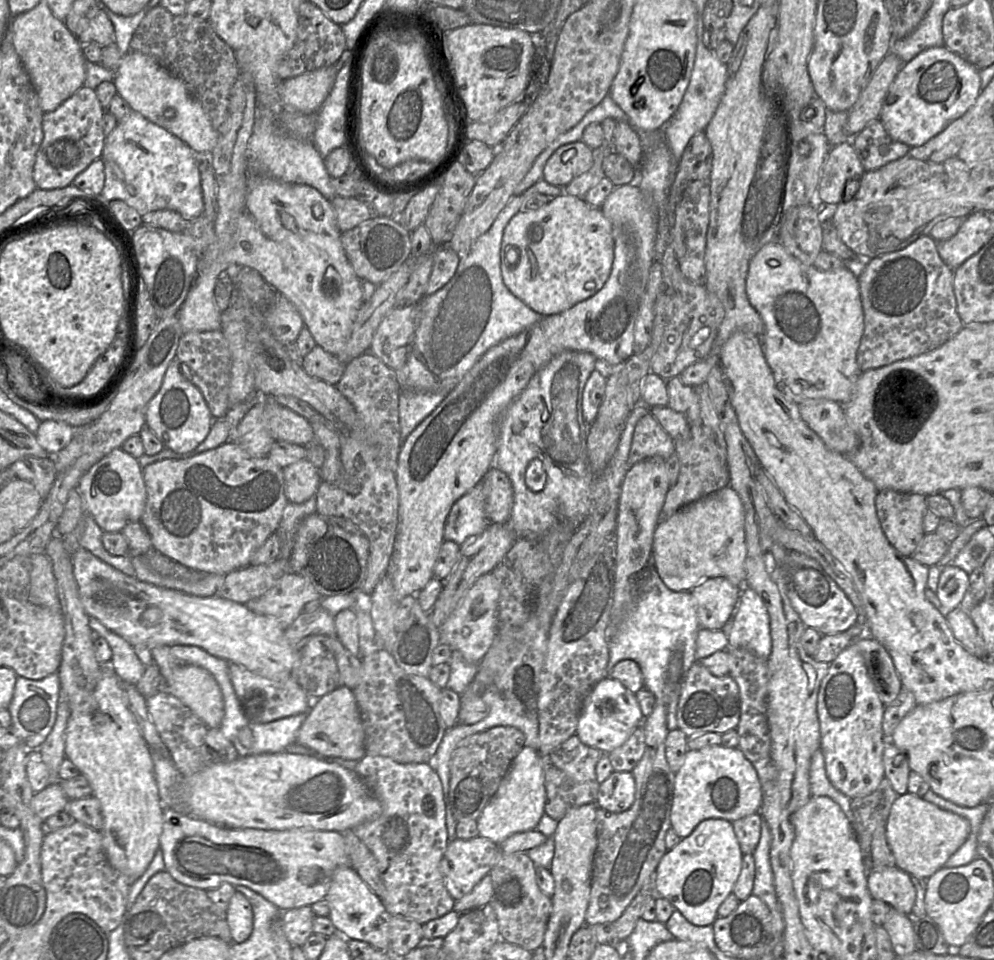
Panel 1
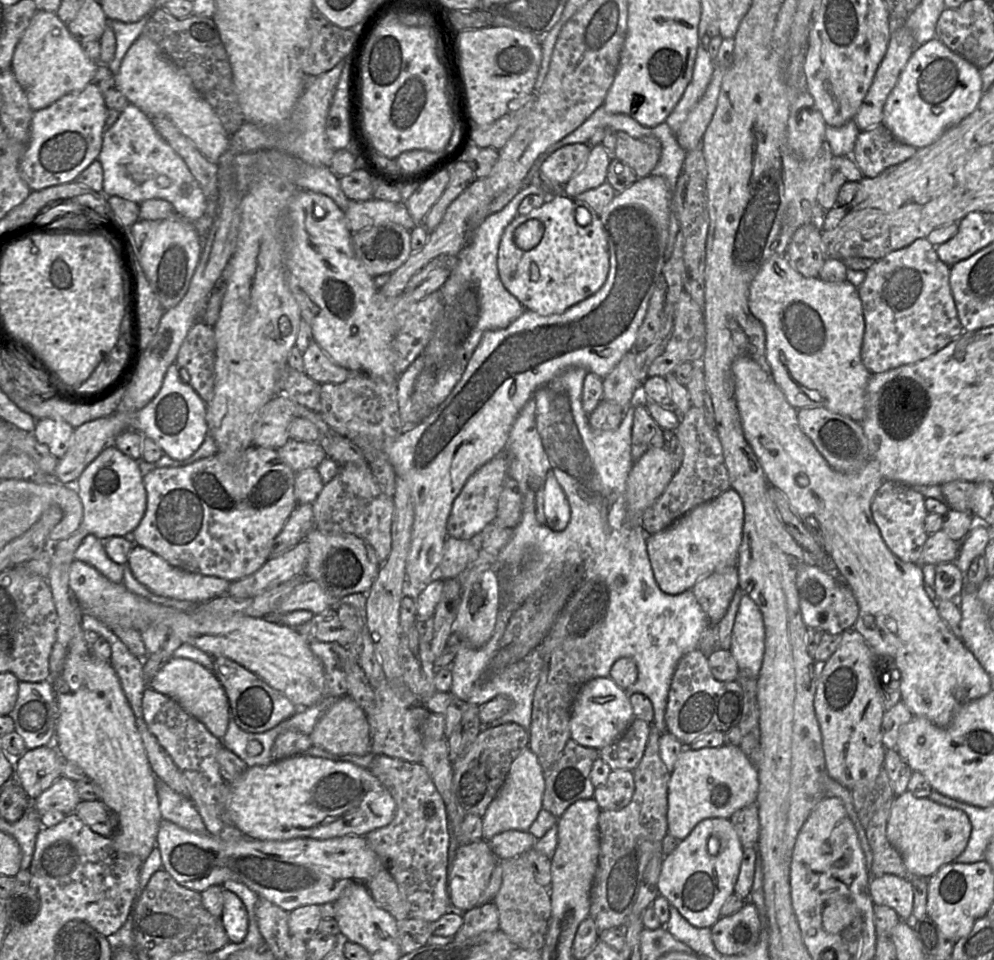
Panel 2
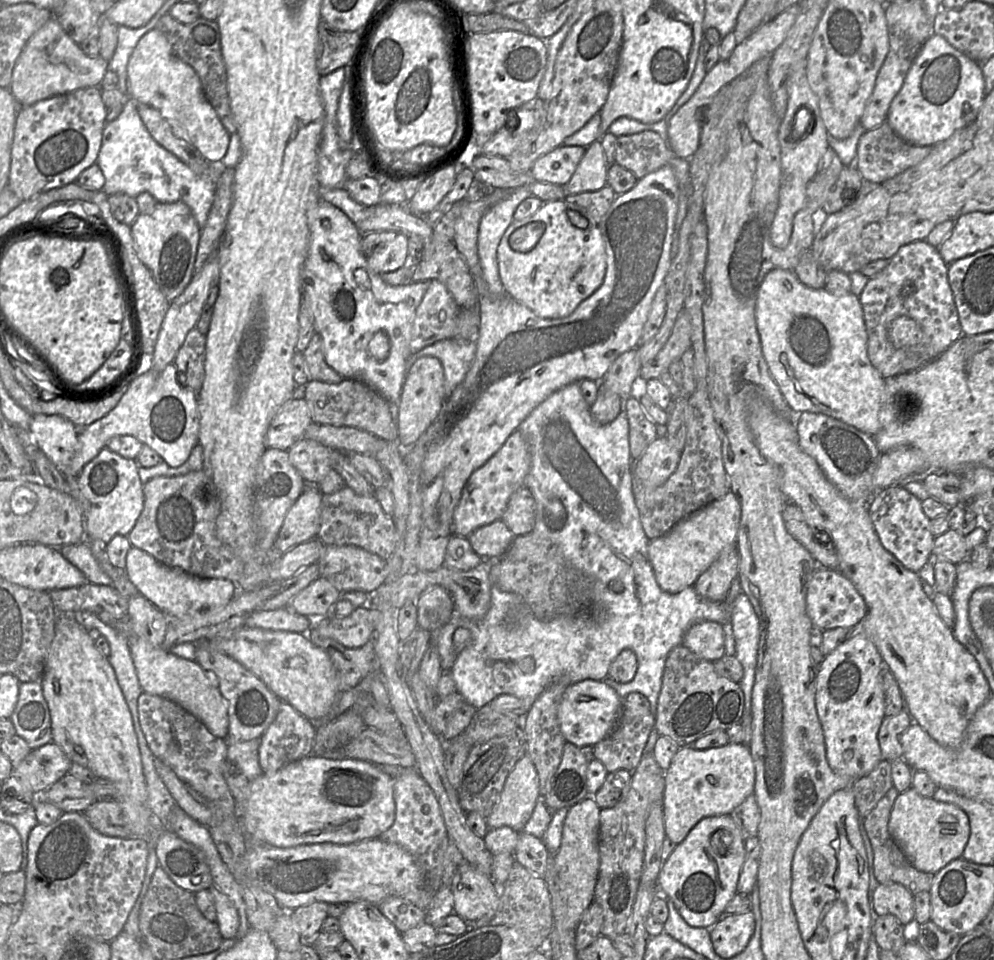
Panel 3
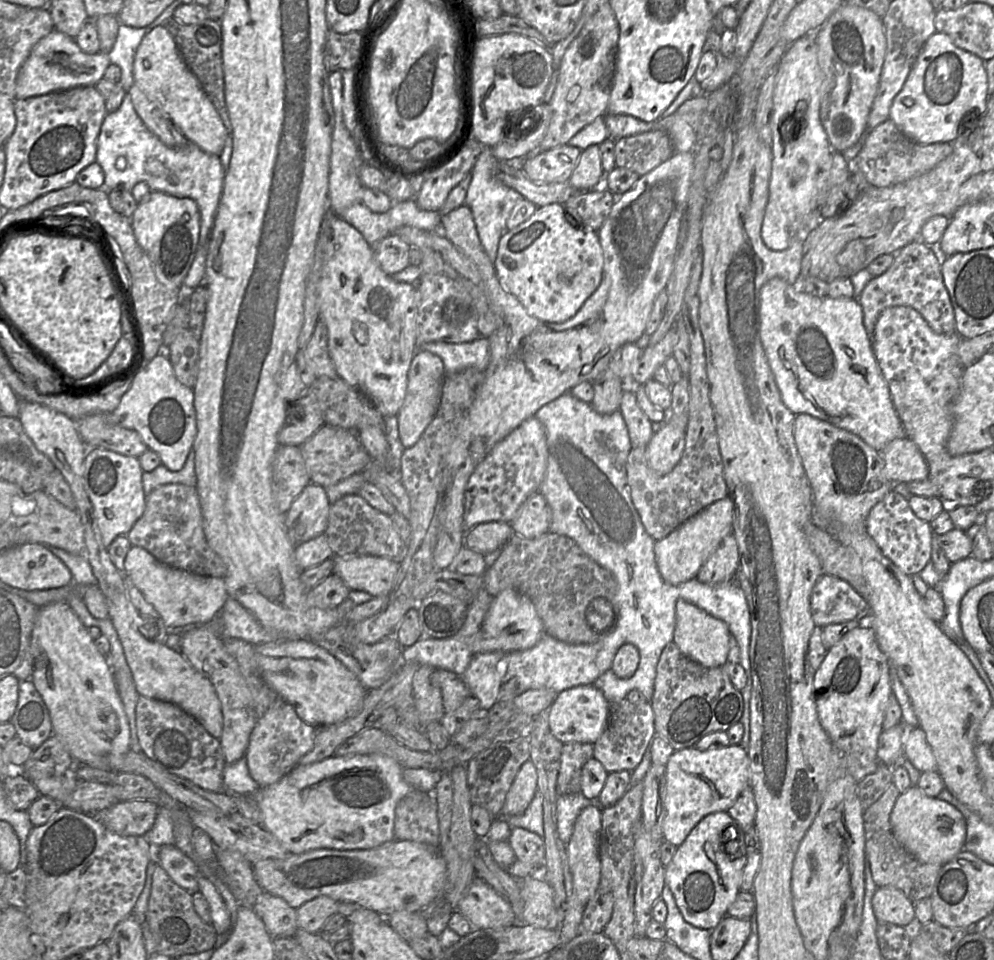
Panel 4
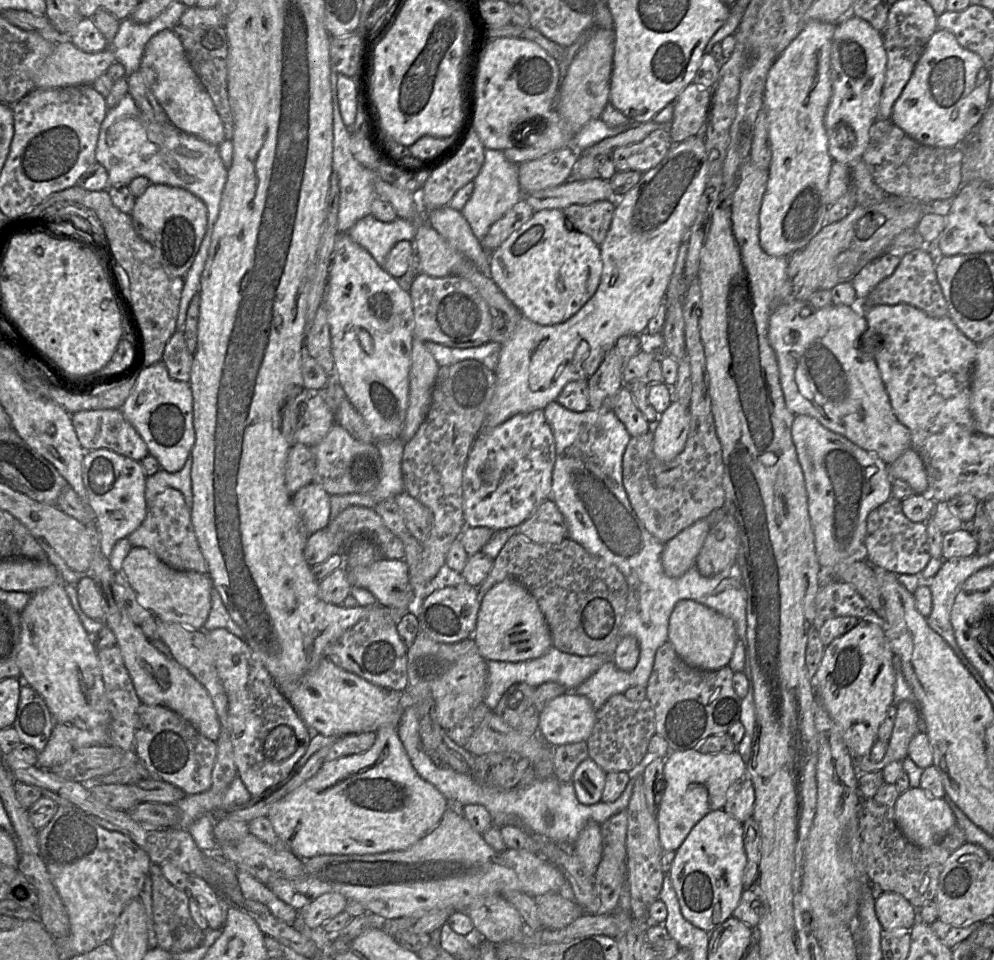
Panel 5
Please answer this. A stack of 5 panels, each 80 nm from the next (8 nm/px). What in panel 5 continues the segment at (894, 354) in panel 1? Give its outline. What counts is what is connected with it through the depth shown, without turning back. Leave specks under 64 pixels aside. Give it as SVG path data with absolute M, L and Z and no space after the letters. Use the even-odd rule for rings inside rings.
M924 247L902 254L892 275L885 277L864 300L860 300L860 311L876 305L912 305L930 317L940 318L948 315L947 303L936 277L936 265Z

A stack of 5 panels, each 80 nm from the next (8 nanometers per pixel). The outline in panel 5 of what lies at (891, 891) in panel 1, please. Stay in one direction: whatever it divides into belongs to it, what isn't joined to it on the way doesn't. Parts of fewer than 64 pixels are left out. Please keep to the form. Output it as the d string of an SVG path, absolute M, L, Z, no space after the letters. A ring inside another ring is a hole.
M877 893L875 912L883 931L910 931L918 920L917 911L918 909L898 893Z

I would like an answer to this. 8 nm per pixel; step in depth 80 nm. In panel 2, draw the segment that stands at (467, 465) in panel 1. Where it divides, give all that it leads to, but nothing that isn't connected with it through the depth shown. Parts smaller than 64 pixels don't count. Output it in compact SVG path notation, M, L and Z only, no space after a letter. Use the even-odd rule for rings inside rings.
M648 175L644 178L638 178L624 191L618 192L599 215L607 235L610 254L610 268L604 285L595 294L573 305L561 314L543 316L534 311L525 309L522 315L513 321L508 327L485 332L472 357L466 364L460 380L454 386L447 398L426 419L416 425L413 429L407 432L402 432L402 434L395 438L386 438L383 440L381 448L393 465L396 476L401 477L408 484L414 508L414 522L412 525L411 541L405 567L406 592L420 592L437 574L438 566L442 560L444 542L448 537L446 523L454 500L460 493L468 478L474 472L491 459L505 452L507 440L513 424L524 405L528 402L536 390L565 370L573 367L584 368L588 372L592 372L601 378L605 378L605 376L627 353L635 350L634 347L638 330L645 318L649 301L655 290L658 278L662 277L662 270L665 264L665 249L668 239L671 198L672 193L668 184L661 176L657 175Z

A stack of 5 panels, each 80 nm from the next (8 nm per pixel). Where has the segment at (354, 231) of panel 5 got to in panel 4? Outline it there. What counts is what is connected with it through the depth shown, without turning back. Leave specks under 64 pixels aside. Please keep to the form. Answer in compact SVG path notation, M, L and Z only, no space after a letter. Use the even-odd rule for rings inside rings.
M415 198L403 202L394 202L385 213L375 213L366 205L364 209L352 210L340 217L356 228L372 246L388 235L394 234L404 226L422 230L440 230L439 211L428 211L420 208Z

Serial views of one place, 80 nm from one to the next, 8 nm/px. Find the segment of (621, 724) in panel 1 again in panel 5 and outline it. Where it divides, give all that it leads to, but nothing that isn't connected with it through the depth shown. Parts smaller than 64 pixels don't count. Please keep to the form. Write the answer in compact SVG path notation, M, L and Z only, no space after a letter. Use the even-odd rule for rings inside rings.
M567 691L552 699L540 711L538 731L553 747L587 741L595 716L596 710L587 697Z

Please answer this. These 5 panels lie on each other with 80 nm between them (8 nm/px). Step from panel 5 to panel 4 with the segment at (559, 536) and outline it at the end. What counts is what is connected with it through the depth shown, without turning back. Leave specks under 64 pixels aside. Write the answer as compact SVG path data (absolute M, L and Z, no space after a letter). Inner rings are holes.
M539 492L532 493L509 522L513 534L526 539L537 538L548 533L550 523L551 509Z

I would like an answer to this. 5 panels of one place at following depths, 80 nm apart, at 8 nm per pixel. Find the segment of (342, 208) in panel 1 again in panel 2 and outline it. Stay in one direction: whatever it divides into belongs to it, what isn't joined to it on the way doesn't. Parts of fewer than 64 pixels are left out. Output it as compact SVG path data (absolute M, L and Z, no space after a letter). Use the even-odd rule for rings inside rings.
M370 199L350 200L344 211L347 226L352 233L382 223L396 223L411 231L417 224L410 216L405 203Z

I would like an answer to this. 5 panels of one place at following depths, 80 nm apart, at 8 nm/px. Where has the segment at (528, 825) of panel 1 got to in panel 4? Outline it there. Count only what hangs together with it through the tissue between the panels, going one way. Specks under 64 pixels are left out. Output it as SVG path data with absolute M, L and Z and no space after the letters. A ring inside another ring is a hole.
M529 759L520 767L509 791L506 794L501 814L522 814L531 803L537 791L537 772Z

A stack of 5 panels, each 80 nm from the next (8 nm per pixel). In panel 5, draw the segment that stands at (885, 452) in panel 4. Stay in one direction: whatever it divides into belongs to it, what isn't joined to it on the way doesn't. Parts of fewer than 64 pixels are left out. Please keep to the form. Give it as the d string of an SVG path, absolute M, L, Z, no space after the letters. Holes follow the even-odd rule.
M913 447L905 450L892 464L888 465L888 470L892 479L906 481L916 495L929 495L925 466Z

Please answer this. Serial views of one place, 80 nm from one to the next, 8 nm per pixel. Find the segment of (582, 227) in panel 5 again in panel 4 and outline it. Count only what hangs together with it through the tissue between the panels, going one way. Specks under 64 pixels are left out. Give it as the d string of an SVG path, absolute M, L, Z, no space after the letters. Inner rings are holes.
M603 185L599 188L579 191L564 204L564 211L569 212L584 227L598 232L608 217L616 196Z

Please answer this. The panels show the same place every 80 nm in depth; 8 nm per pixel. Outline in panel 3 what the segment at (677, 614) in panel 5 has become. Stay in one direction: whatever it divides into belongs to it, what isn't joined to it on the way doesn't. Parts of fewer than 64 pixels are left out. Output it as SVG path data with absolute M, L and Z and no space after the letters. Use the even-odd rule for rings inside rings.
M714 621L696 622L685 632L682 645L699 657L714 662L725 655L723 626Z

